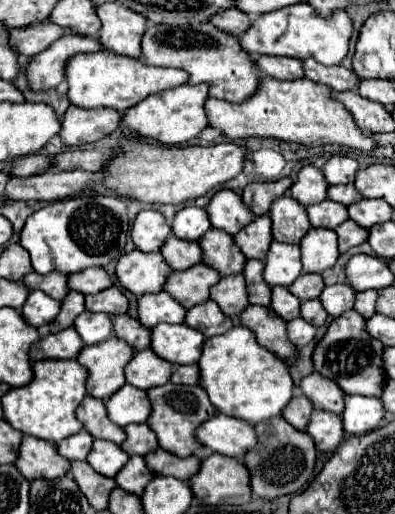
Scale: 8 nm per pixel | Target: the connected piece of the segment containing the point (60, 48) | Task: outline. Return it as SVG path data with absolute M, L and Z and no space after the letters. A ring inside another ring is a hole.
M75 33L63 35L61 39L57 39L53 45L49 45L45 51L31 59L31 65L27 69L29 85L35 91L57 87L65 79L65 65L73 55L95 53L101 49L103 45L99 45L99 39L95 37L79 37Z

